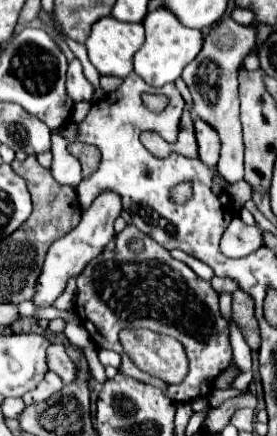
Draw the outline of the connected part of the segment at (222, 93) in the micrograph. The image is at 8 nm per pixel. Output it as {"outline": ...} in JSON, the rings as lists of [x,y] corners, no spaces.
{"outline":[[[220,21],[206,35],[206,47],[196,55],[192,63],[182,71],[182,79],[188,85],[194,99],[194,113],[210,123],[222,139],[222,151],[218,161],[218,171],[228,183],[236,183],[244,177],[244,143],[240,127],[240,103],[238,103],[238,67],[246,53],[254,47],[256,31],[254,27],[238,25],[236,21]]]}

